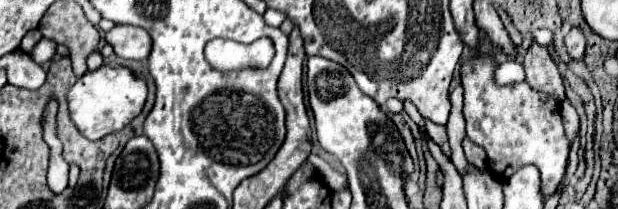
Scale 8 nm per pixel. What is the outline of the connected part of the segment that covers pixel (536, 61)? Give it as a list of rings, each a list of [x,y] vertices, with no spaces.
[[[532,44],[522,60],[522,66],[526,70],[526,82],[534,90],[544,90],[546,94],[552,94],[556,102],[562,102],[564,96],[564,84],[562,76],[558,72],[558,66],[548,56],[548,50],[540,44]]]

